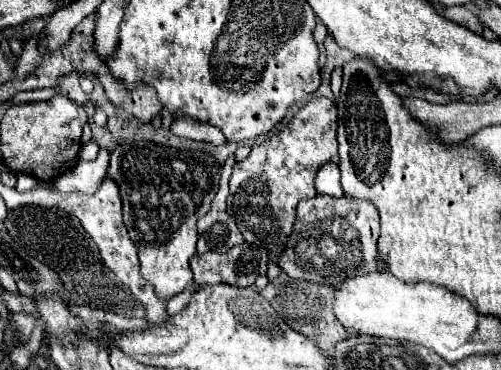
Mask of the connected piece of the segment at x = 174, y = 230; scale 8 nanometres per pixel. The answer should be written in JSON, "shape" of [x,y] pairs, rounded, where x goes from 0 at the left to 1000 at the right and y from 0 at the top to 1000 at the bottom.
{"shape":[[[291,376],[240,386],[220,419],[216,473],[224,473],[244,522],[248,597],[263,651],[275,662],[279,738],[287,743],[291,759],[307,770],[311,797],[323,808],[339,808],[343,797],[359,792],[371,770],[383,765],[379,700],[391,689],[391,651],[395,651],[391,603],[403,581],[415,576],[415,559],[435,516],[439,468],[443,468],[439,441],[431,441],[427,419],[415,408],[351,403]]]}

